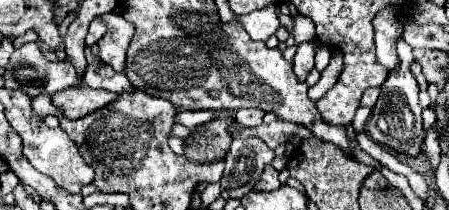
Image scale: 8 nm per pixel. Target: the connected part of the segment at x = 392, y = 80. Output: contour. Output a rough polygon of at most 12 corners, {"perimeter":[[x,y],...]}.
{"perimeter":[[412,47],[380,87],[366,131],[406,155],[422,151],[422,107]]}

